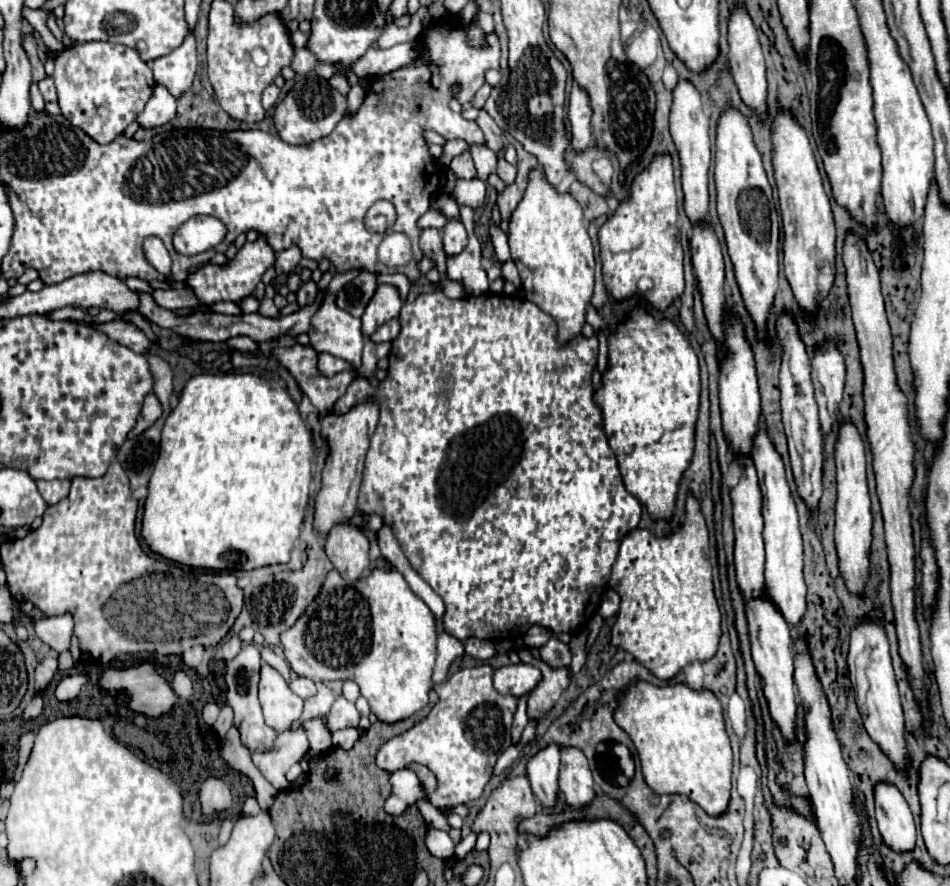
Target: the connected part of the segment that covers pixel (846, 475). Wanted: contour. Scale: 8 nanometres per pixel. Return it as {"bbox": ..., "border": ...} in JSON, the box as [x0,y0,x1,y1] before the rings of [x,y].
{"bbox":[834,422,872,594],"border":[[[844,422],[838,428],[838,440],[834,446],[836,460],[836,480],[838,480],[838,502],[836,502],[836,548],[840,558],[840,572],[846,580],[846,586],[860,594],[868,580],[868,552],[872,542],[872,512],[870,512],[870,496],[866,486],[866,458],[864,458],[864,442],[858,434],[858,428],[852,422]]]}

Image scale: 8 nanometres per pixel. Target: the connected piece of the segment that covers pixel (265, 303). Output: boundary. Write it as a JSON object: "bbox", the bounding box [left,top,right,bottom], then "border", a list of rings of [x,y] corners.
{"bbox":[258,286,280,318],"border":[[[268,286],[268,290],[265,290],[264,300],[260,302],[260,310],[258,310],[262,316],[270,316],[270,318],[276,318],[276,316],[278,316],[280,310],[274,306],[273,298],[274,288]]]}

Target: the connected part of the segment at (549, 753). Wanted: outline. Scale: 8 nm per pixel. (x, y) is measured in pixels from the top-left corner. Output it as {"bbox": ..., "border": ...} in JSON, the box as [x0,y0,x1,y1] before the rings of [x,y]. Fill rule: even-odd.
{"bbox":[528,744,560,808],"border":[[[550,744],[528,762],[528,780],[542,808],[556,806],[558,770],[560,770],[560,750],[556,748],[556,744]]]}

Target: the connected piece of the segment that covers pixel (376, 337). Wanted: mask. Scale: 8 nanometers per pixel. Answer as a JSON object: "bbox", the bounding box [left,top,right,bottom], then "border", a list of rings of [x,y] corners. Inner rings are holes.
{"bbox":[370,318,400,342],"border":[[[394,318],[390,324],[380,326],[380,328],[378,328],[370,338],[372,338],[374,342],[390,342],[390,340],[394,340],[396,334],[400,332],[400,320]],[[390,324],[392,324],[392,326],[390,326]]]}

